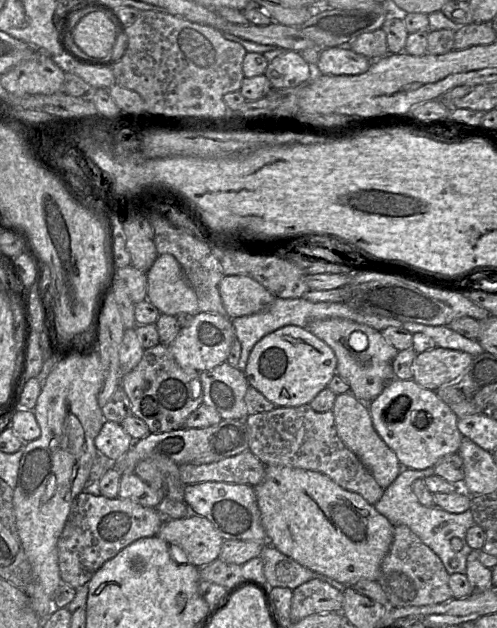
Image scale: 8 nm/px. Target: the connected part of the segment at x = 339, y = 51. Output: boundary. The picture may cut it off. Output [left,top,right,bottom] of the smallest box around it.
[314,46,372,75]

